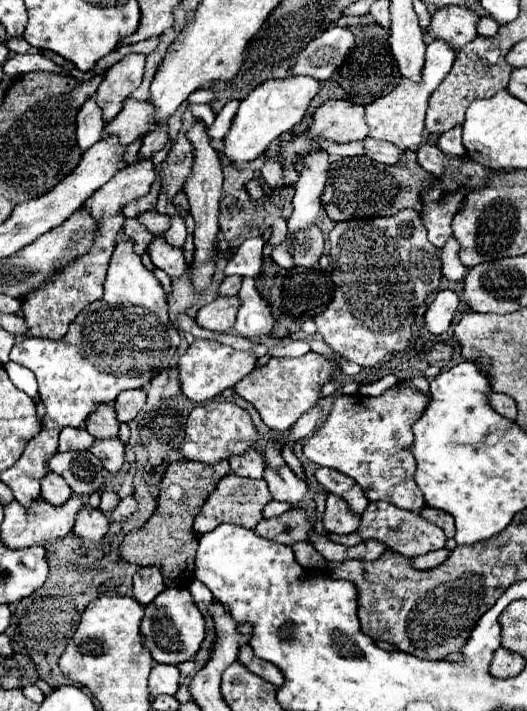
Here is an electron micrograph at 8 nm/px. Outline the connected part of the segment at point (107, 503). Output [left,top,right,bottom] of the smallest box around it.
[99,491,119,515]

